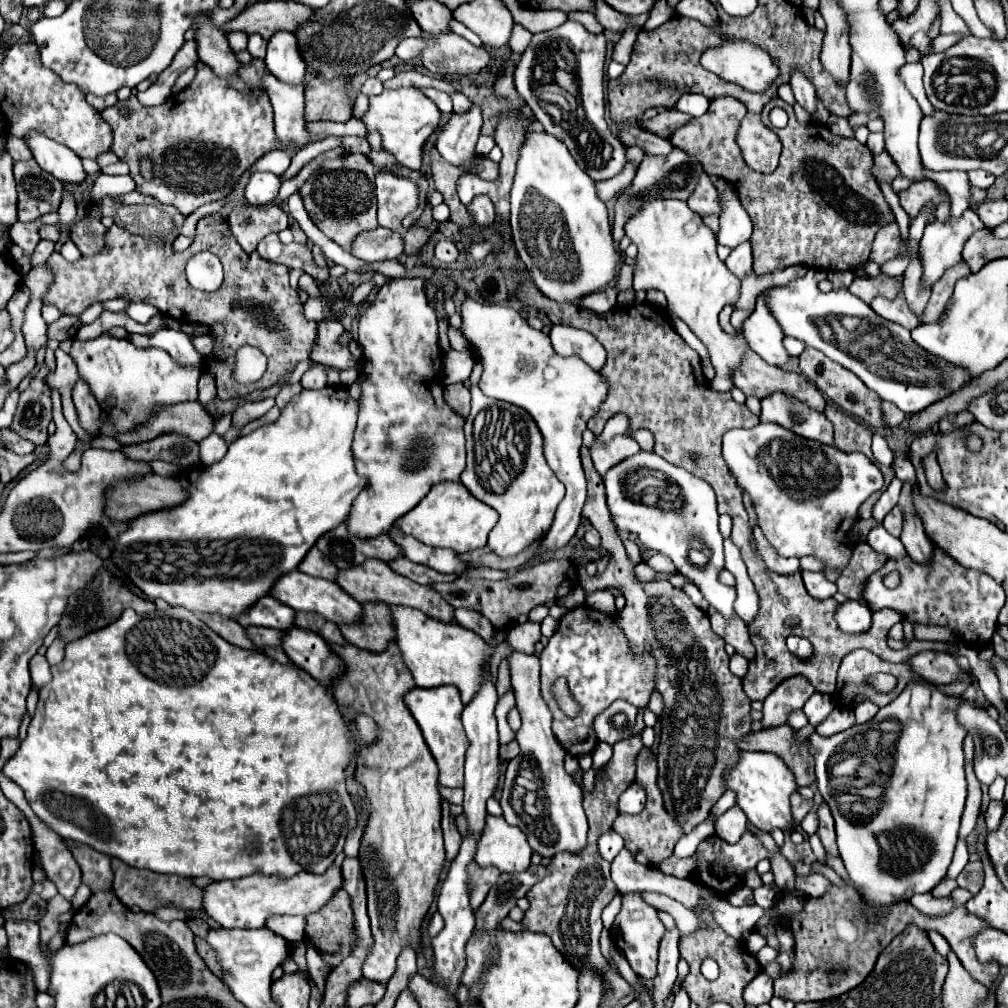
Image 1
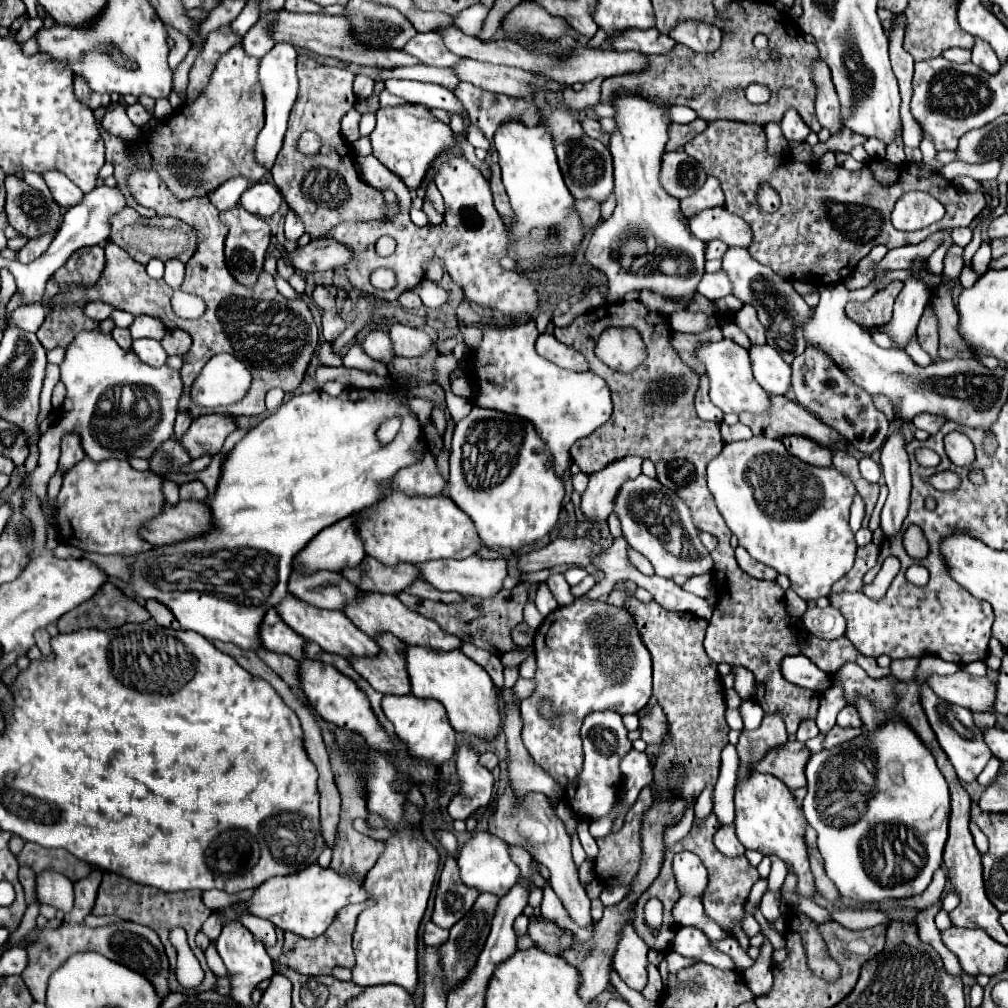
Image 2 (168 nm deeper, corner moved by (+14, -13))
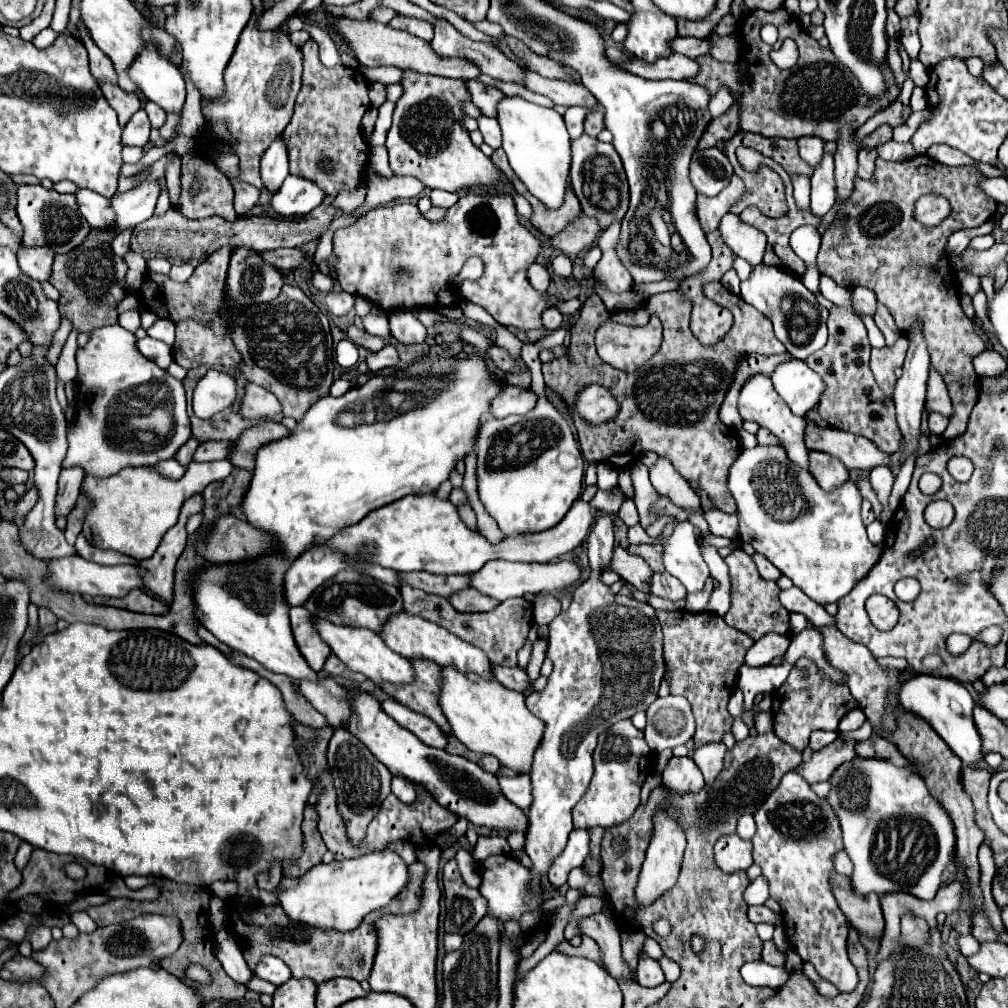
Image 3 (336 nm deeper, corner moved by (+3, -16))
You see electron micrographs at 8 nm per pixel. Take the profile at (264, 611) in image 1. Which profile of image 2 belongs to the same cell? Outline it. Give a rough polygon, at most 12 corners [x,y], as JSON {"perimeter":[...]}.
{"perimeter":[[275,609],[259,627],[269,651],[305,657],[305,639],[289,629]]}

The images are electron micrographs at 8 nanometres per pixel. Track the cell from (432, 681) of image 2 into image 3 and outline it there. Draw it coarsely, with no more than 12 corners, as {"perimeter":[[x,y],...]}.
{"perimeter":[[442,668],[454,736],[530,774],[544,734],[524,694]]}

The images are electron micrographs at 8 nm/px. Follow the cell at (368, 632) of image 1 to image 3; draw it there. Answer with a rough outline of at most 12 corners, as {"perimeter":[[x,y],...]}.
{"perimeter":[[414,660],[412,684],[382,690],[452,734],[440,712],[440,666]]}

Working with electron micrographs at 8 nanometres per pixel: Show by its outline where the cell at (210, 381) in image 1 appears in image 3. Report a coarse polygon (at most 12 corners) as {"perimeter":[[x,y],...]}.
{"perimeter":[[190,438],[176,460],[186,468],[198,448],[198,440]]}

